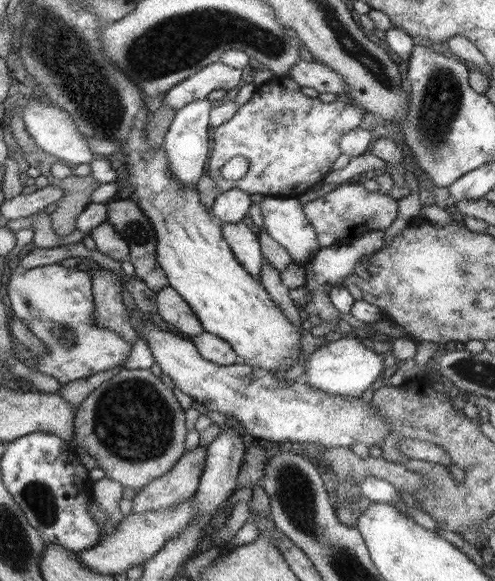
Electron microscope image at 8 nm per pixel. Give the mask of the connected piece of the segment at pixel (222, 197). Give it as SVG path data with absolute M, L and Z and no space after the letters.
M231 189L216 196L211 214L220 223L235 224L249 213L251 195L241 189Z

